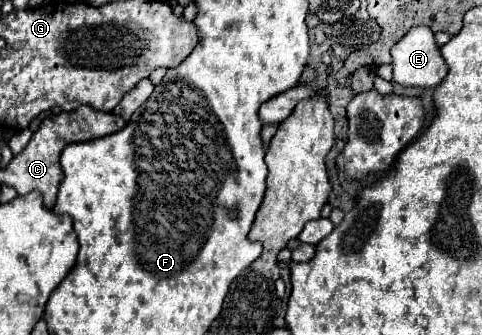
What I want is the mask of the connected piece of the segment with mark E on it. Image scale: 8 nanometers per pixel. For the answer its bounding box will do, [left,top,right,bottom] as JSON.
[393,26,447,88]

